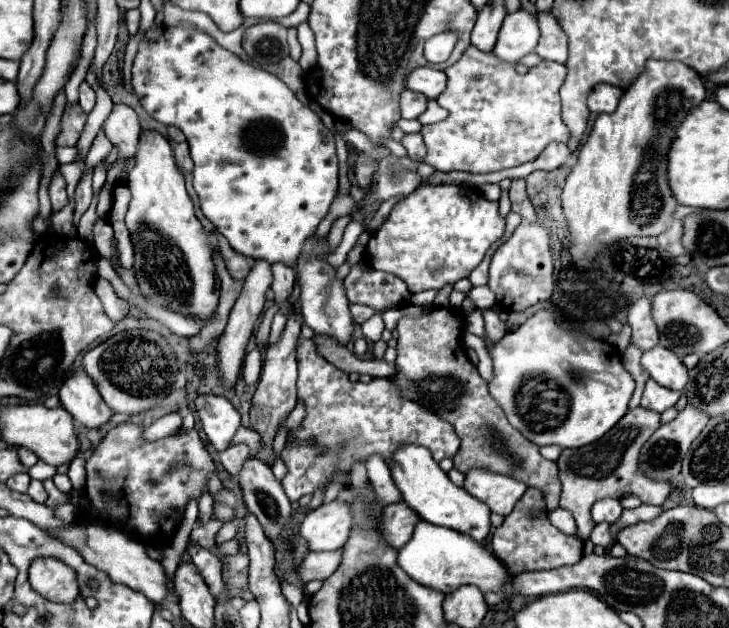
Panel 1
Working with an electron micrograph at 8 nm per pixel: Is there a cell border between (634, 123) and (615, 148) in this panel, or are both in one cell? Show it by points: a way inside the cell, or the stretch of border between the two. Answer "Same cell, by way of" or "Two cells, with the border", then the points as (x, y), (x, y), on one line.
Same cell, by way of (618, 133)

